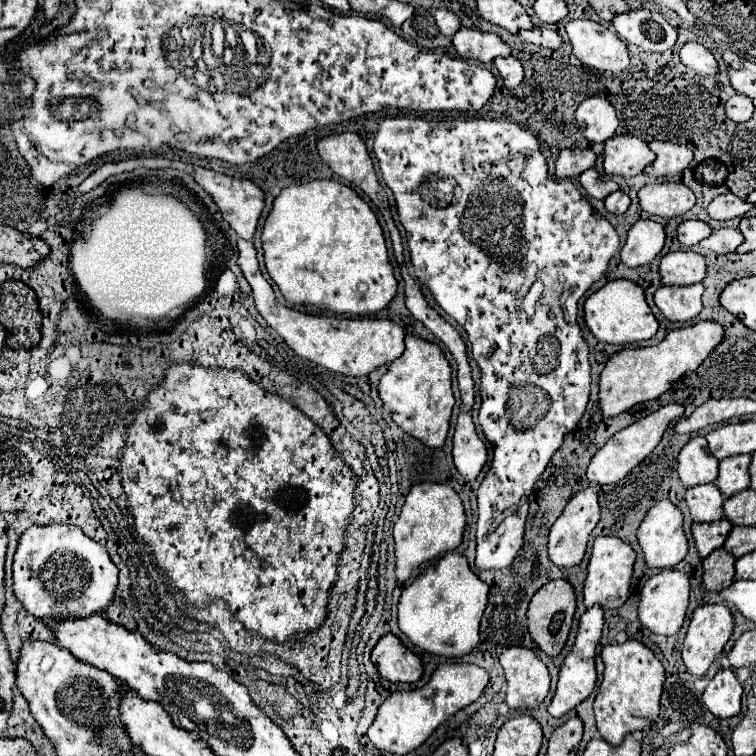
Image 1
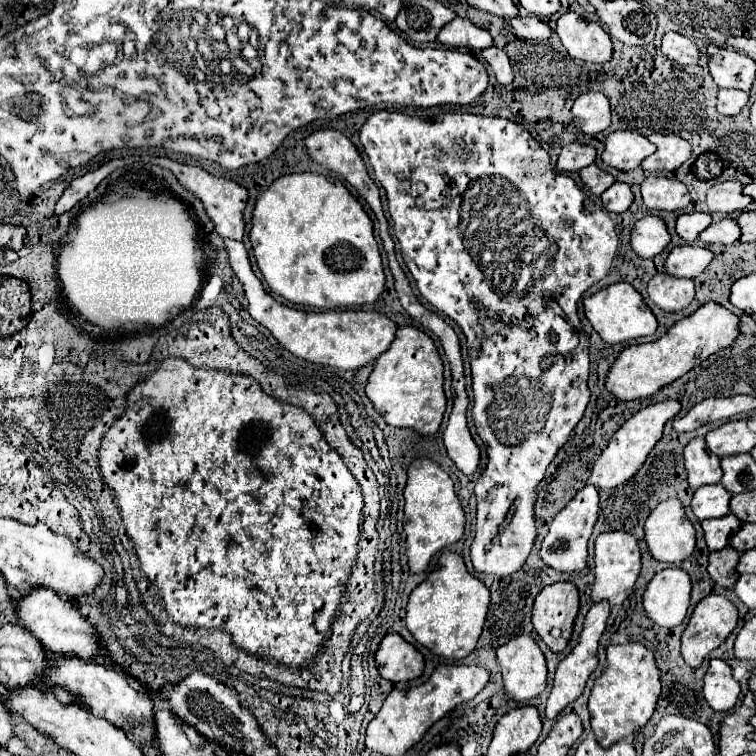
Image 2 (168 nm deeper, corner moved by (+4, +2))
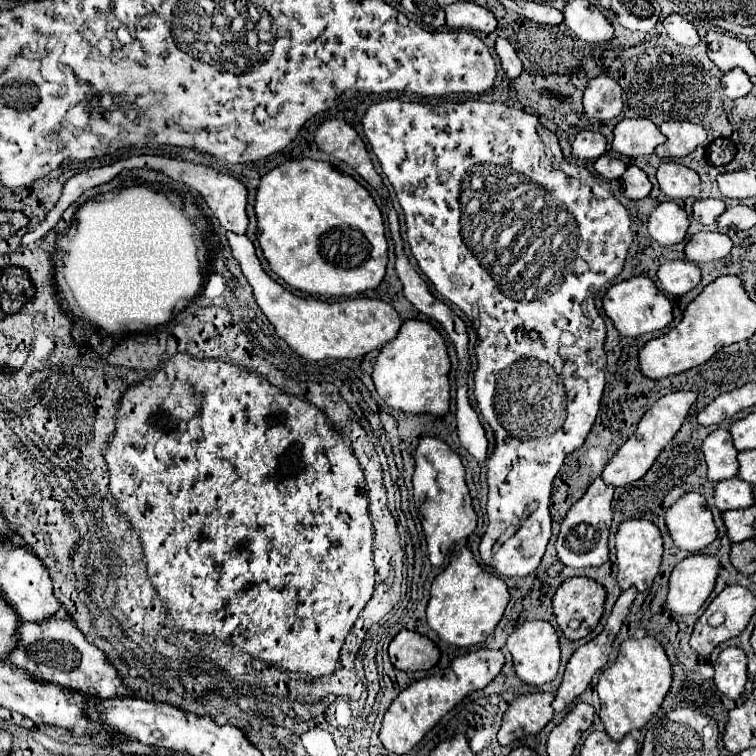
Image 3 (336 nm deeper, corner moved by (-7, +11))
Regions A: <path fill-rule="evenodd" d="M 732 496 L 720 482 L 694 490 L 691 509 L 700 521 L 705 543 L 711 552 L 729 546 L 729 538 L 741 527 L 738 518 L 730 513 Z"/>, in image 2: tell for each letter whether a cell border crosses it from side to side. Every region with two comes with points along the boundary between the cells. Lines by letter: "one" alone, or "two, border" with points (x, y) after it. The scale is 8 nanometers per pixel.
A: two, border (729, 514), (716, 518), (704, 518), (701, 522)

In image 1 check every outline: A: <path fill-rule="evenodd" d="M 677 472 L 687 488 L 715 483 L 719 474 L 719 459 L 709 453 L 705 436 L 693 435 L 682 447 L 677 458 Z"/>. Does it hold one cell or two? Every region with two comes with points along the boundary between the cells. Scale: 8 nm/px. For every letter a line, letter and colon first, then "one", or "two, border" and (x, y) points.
A: one

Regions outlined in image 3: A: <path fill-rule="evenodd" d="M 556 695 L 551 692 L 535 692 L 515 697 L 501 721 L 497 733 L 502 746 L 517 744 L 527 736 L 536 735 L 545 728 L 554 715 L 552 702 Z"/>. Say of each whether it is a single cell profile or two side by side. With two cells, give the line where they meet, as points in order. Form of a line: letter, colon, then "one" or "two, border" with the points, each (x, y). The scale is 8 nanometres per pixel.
A: one

